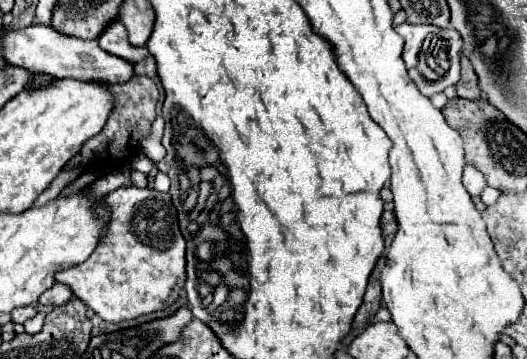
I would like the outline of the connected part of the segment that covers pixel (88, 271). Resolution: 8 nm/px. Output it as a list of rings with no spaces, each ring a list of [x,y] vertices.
[[[122,186],[106,194],[100,204],[110,210],[110,220],[106,222],[104,236],[100,238],[96,250],[82,264],[58,272],[56,280],[64,282],[76,298],[82,298],[82,302],[106,322],[138,318],[142,314],[156,312],[172,304],[178,298],[180,288],[186,280],[186,240],[180,232],[176,208],[170,200],[170,194],[158,192],[154,188],[142,190],[136,186]]]

